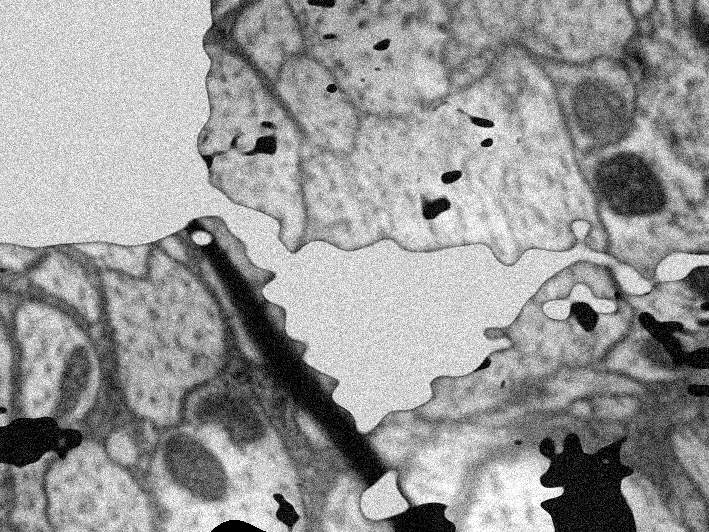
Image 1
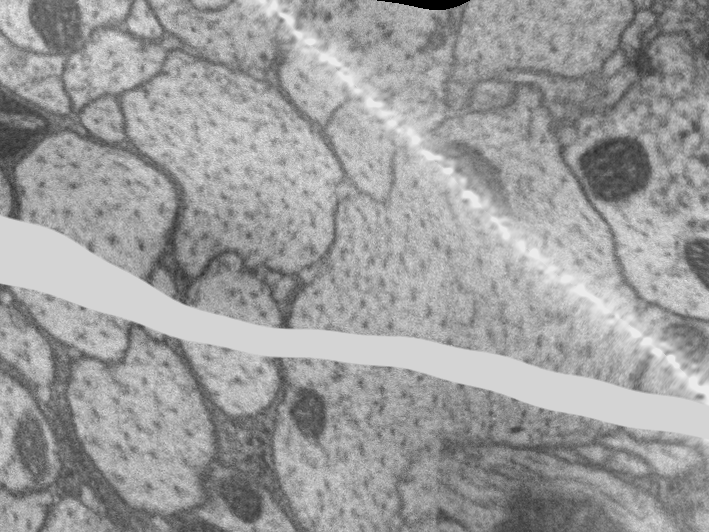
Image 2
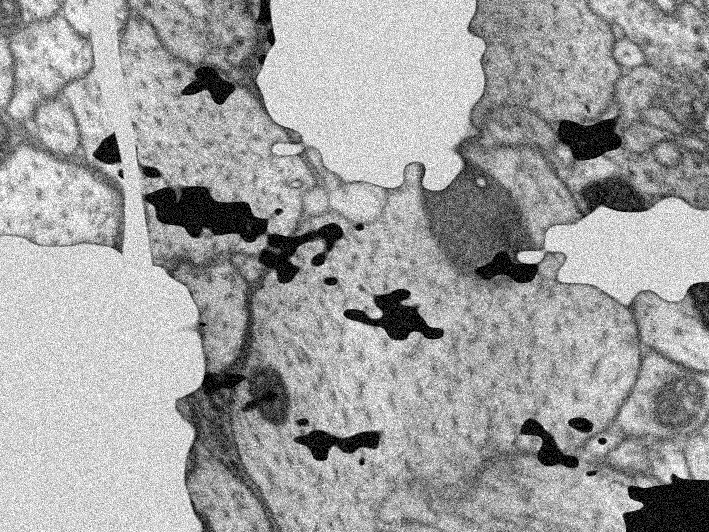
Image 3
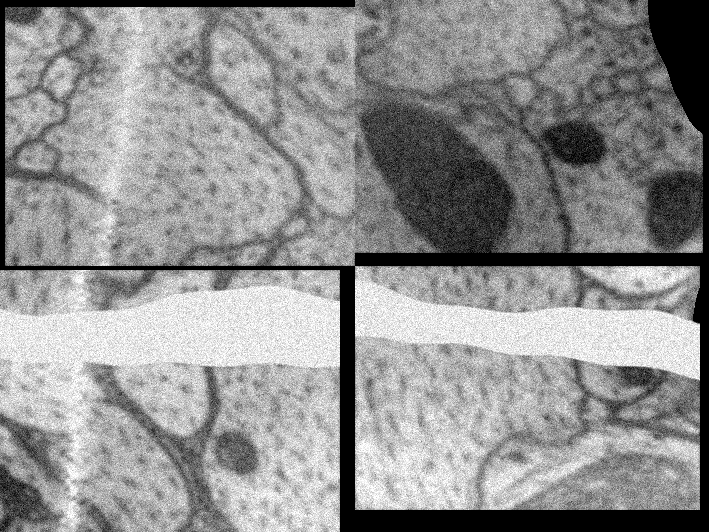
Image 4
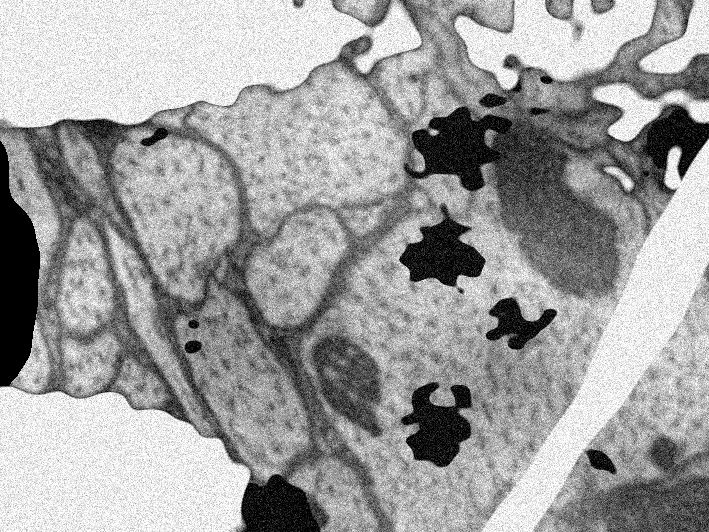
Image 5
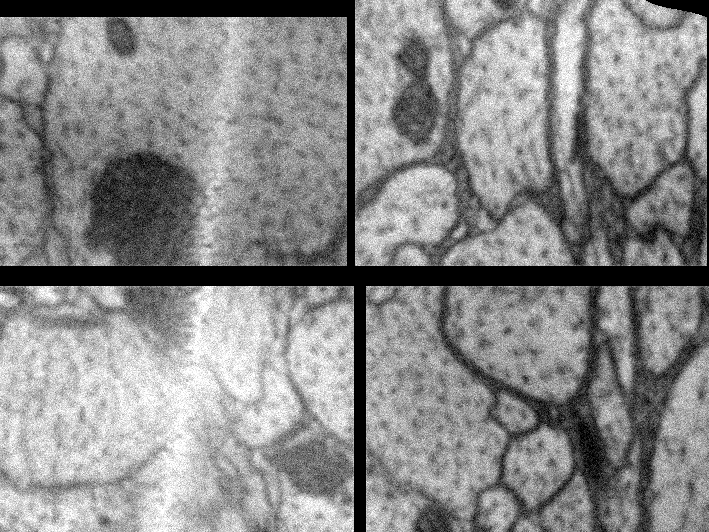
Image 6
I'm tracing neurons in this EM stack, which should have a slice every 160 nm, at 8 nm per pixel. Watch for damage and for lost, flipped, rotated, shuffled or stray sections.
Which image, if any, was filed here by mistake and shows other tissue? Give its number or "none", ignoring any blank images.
none

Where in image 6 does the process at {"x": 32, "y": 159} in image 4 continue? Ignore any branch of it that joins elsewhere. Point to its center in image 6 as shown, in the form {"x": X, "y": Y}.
{"x": 516, "y": 414}

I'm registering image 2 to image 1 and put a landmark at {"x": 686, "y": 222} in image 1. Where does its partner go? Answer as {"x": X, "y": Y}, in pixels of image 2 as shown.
{"x": 676, "y": 201}

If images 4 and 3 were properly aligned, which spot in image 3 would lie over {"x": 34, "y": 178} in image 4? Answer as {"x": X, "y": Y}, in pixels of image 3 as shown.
{"x": 70, "y": 171}

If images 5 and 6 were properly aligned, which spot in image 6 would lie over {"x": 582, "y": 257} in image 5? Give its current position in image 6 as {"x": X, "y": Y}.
{"x": 143, "y": 214}

